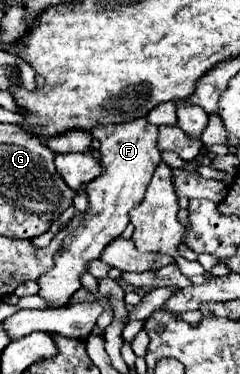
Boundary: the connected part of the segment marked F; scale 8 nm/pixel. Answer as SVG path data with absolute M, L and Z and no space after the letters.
M136 119L124 125L108 125L108 127L96 125L92 129L92 137L100 141L100 155L102 155L100 161L104 173L86 187L88 207L84 219L80 221L76 231L64 237L60 249L54 255L54 267L36 281L40 287L38 295L50 307L64 307L70 303L70 297L82 287L80 275L88 271L90 261L100 259L100 253L106 249L110 241L122 235L122 231L130 223L128 217L130 209L134 209L142 201L154 169L162 163L160 151L156 149L158 129L150 125L146 119Z

